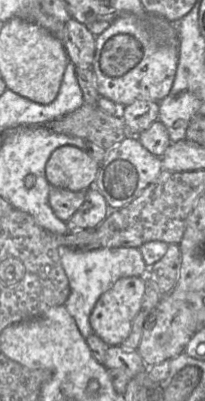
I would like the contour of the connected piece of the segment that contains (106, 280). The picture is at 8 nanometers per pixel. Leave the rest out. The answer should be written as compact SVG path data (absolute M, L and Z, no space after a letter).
M66 246L59 247L62 267L67 275L70 294L64 306L74 318L81 335L86 339L93 333L90 314L98 298L118 279L145 276L148 271L140 250L136 247L109 247L94 250L80 250Z

